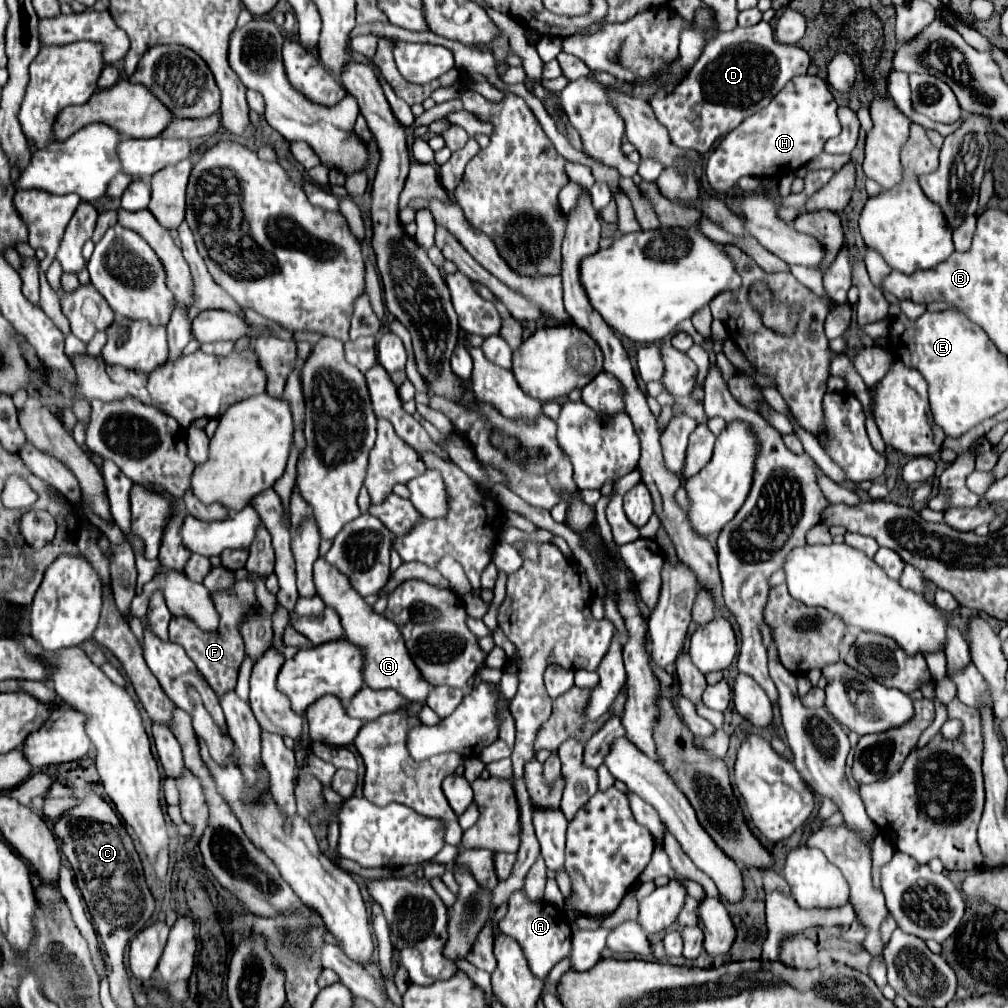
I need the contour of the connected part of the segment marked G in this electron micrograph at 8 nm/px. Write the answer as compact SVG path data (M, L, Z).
M318 558L314 564L314 584L316 584L316 594L324 600L324 604L338 612L348 640L354 640L354 644L360 644L364 648L366 652L364 682L376 690L392 688L408 702L416 702L420 706L426 704L430 686L420 676L418 668L412 664L398 628L384 616L374 614L372 608L364 602L364 598L348 584L348 578L340 574L334 566L330 566L324 558Z

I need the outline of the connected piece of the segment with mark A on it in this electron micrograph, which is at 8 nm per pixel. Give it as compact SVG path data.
M518 890L510 896L510 908L508 908L504 920L500 922L500 930L520 944L532 974L540 980L544 980L548 976L548 972L570 954L572 932L570 932L570 924L566 920L566 912L554 908L548 902L530 902L522 890Z

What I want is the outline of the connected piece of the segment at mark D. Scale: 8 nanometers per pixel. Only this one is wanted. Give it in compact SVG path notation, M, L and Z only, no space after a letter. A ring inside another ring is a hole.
M768 22L750 28L738 26L732 32L720 32L716 40L704 48L698 64L690 68L676 90L670 96L654 96L650 104L674 146L706 154L718 138L770 104L792 76L806 74L808 64L810 56L802 48L774 40Z

